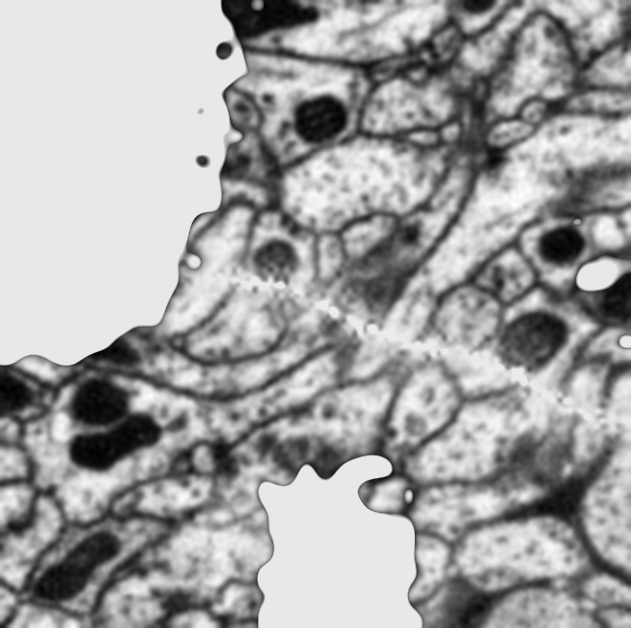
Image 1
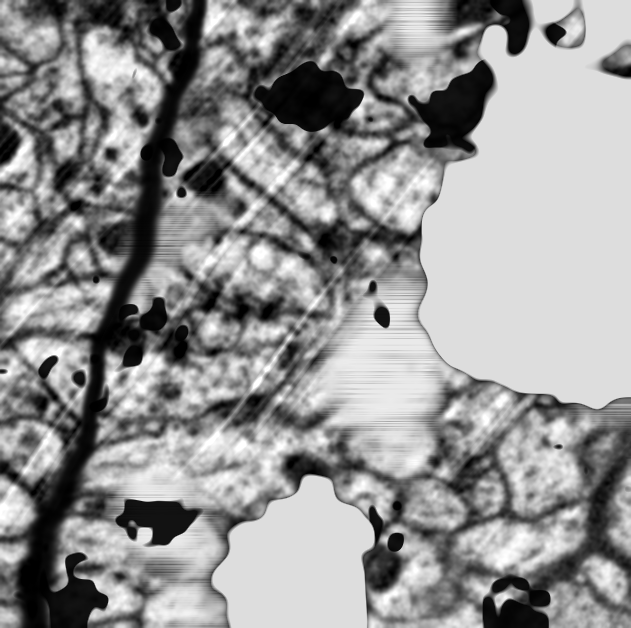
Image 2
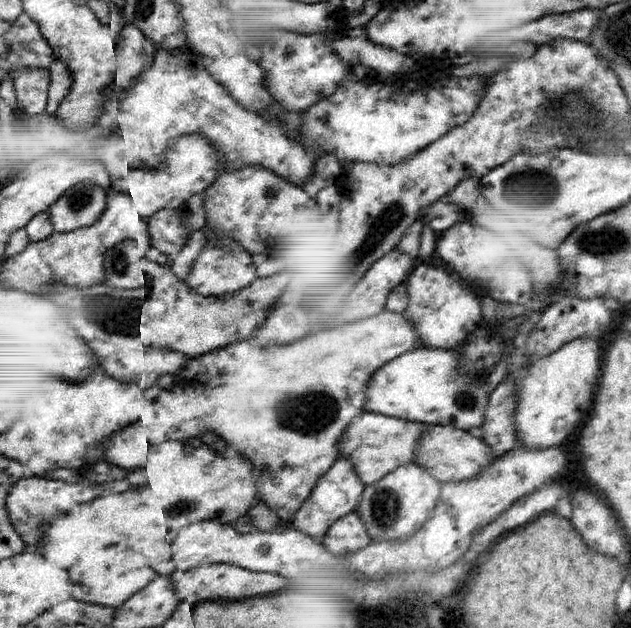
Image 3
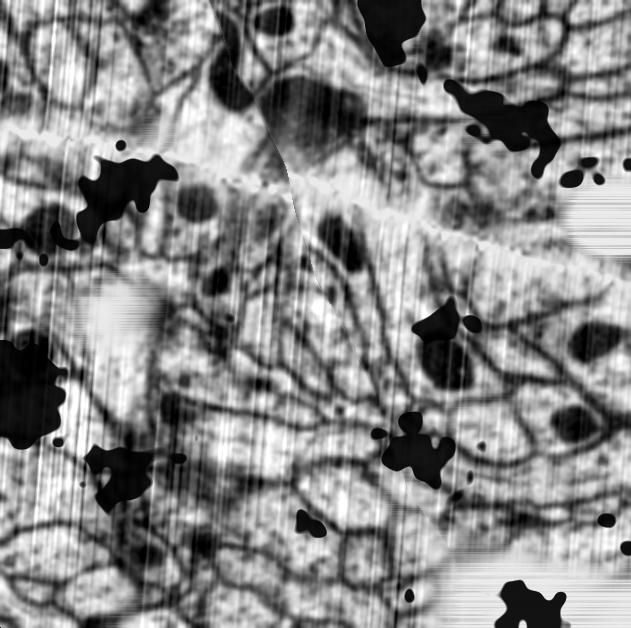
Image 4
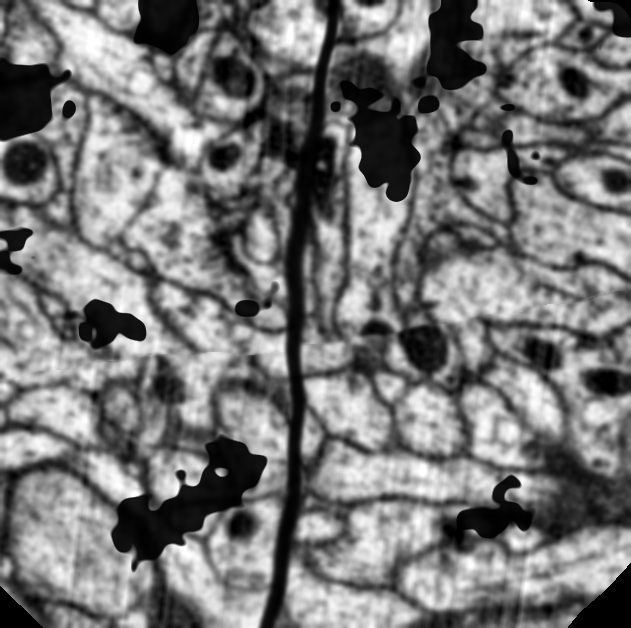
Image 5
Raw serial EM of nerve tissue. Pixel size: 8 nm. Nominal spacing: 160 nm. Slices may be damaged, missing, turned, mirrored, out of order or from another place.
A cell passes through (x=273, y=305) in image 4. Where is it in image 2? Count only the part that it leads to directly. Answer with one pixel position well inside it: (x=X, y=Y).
(x=215, y=329)

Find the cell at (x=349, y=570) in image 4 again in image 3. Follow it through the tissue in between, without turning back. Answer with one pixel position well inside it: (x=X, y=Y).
(x=451, y=454)

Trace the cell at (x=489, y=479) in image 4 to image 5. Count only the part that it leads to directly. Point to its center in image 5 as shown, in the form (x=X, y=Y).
(x=346, y=406)

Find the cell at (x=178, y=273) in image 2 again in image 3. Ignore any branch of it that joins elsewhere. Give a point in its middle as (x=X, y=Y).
(x=169, y=232)

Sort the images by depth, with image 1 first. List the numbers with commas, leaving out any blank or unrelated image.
1, 3, 2, 5, 4

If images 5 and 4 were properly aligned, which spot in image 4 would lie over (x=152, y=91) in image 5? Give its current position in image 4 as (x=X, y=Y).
(x=116, y=240)

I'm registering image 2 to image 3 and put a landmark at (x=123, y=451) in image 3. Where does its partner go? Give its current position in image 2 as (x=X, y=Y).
(x=106, y=478)

